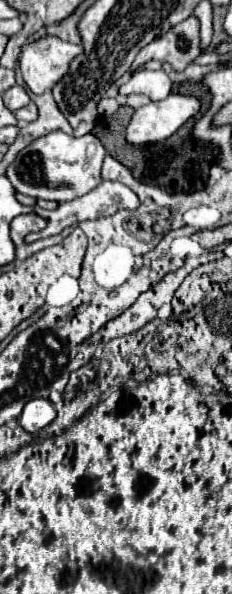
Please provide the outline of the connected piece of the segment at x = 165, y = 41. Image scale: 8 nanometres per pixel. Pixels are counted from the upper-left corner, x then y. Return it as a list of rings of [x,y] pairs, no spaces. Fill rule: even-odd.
[[[189,16],[187,20],[179,22],[177,26],[173,26],[165,34],[161,34],[159,38],[155,38],[151,44],[147,44],[137,54],[131,70],[119,82],[115,82],[115,84],[109,86],[105,97],[116,98],[119,94],[117,84],[128,81],[127,78],[137,68],[141,68],[143,64],[147,64],[149,60],[167,62],[167,64],[173,66],[175,72],[183,72],[201,52],[203,50],[201,50],[201,36],[199,36],[199,20],[197,20],[197,16]]]

